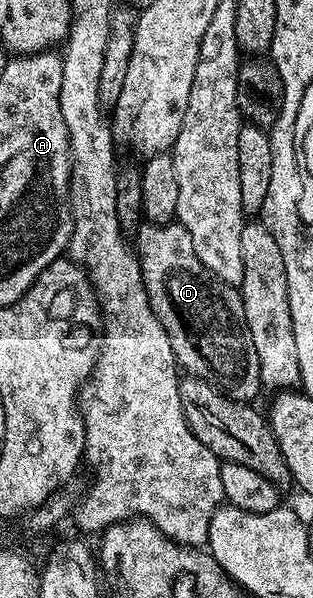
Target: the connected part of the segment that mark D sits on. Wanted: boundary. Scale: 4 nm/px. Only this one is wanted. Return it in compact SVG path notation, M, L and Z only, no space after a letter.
M140 224L139 232L133 237L133 248L139 258L149 303L161 327L165 327L165 335L169 335L169 347L173 347L176 366L184 374L207 381L214 389L235 401L254 402L254 397L261 393L261 382L257 350L253 348L253 335L245 319L242 292L236 286L217 279L207 270L205 263L197 259L197 251L193 251L193 239L183 225Z

